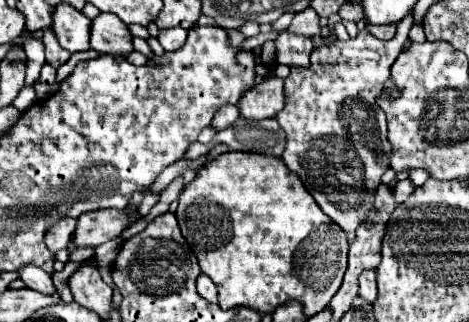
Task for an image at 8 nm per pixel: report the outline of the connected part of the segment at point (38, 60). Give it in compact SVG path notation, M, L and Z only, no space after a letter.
M24 29L22 33L24 37L24 49L28 55L28 69L26 69L26 85L34 85L40 77L40 69L46 63L44 59L44 45L42 39L32 37L32 33L28 29Z

